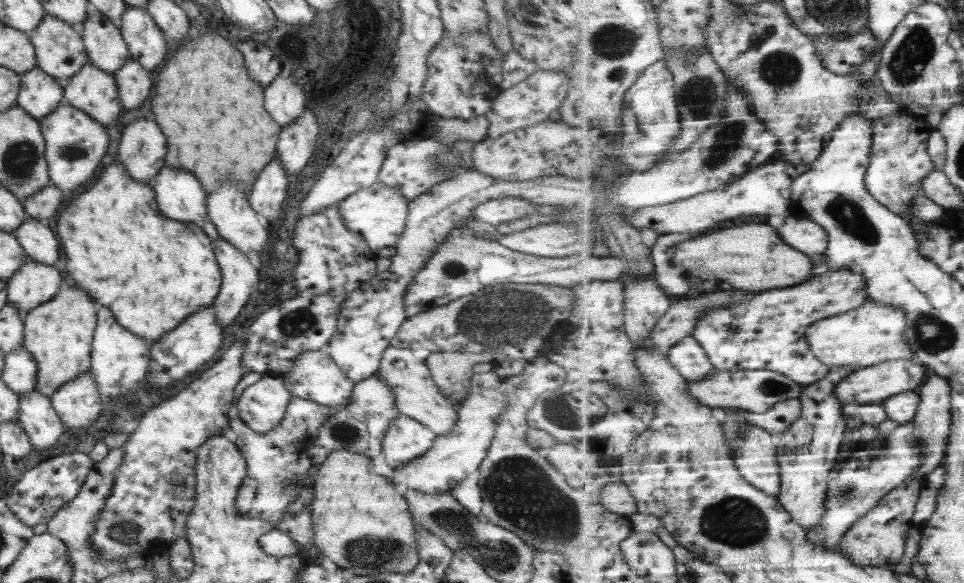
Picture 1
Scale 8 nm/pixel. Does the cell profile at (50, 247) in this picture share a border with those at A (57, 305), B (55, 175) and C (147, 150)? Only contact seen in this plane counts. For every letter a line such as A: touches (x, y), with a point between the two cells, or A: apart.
A: apart
B: apart
C: apart

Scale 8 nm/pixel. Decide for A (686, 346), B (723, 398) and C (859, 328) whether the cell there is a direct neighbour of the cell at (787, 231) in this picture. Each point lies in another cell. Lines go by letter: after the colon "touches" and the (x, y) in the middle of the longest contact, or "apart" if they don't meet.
A: apart
B: apart
C: apart

